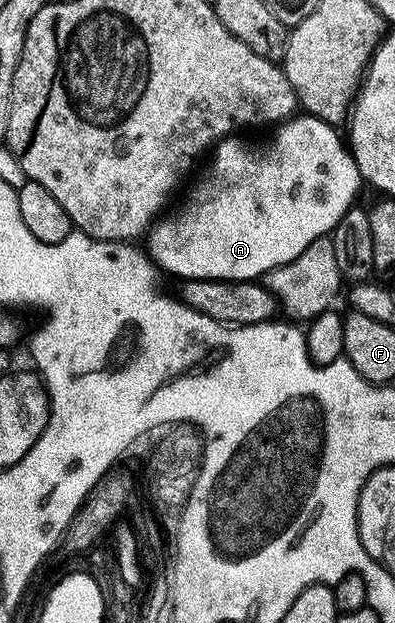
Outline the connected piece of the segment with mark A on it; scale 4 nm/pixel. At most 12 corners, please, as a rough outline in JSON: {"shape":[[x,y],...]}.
{"shape":[[320,118],[224,138],[155,223],[179,280],[253,282],[334,234],[365,186]]}

